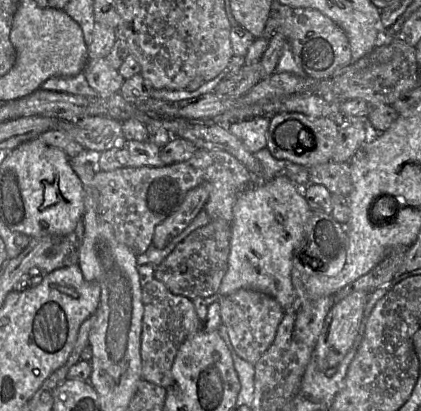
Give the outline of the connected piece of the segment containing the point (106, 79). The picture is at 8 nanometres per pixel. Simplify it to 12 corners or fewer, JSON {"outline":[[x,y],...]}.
{"outline":[[105,58],[89,59],[83,70],[99,97],[119,93],[124,82]]}

